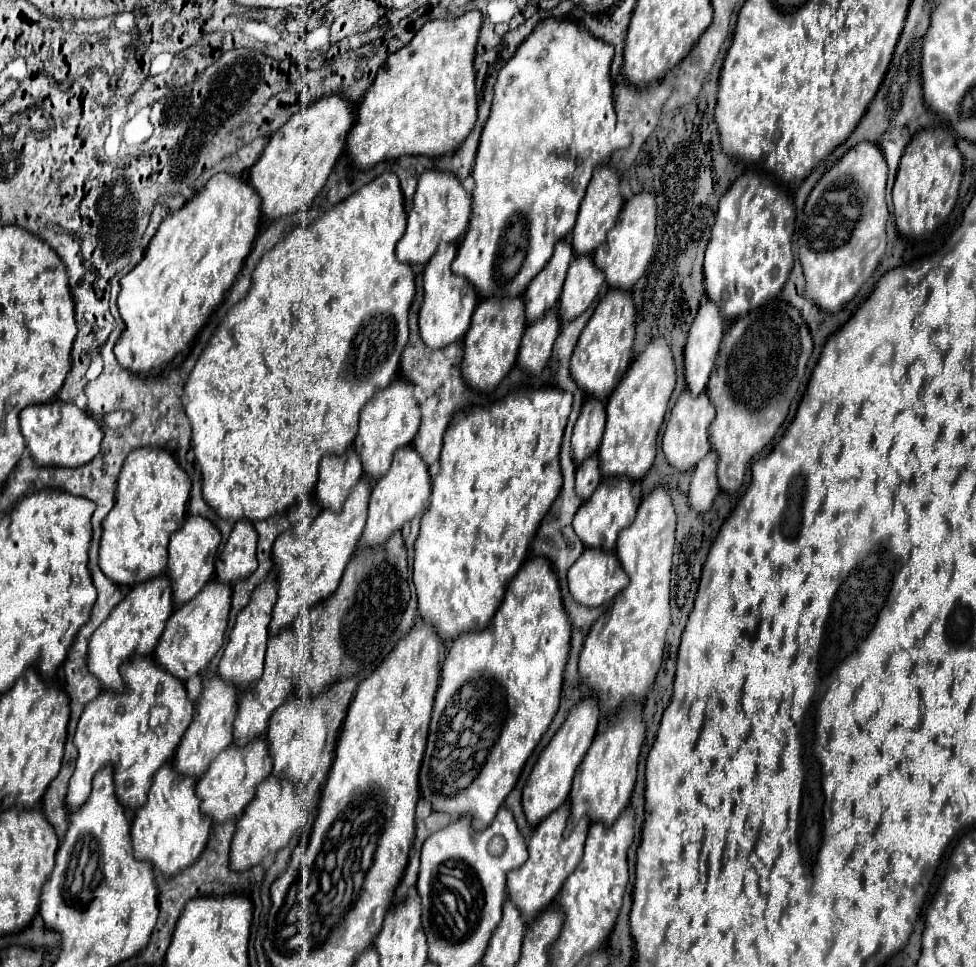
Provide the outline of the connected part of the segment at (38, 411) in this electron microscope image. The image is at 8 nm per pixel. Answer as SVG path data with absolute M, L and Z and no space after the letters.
M48 401L44 405L30 405L20 413L20 431L26 441L30 457L40 467L80 467L92 461L106 437L108 429L126 429L130 427L130 413L108 413L100 421L94 419L86 409L76 407L74 403Z

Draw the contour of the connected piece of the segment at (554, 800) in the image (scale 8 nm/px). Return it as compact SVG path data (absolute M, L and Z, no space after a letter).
M584 699L578 705L574 705L562 727L548 743L546 751L536 761L522 793L522 807L530 827L536 827L544 817L548 817L552 811L556 811L556 807L560 807L568 799L572 777L594 739L594 733L598 729L598 719L600 719L600 711L596 707L596 699Z

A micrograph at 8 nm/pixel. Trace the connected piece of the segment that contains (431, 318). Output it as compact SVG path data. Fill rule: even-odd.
M440 243L432 259L426 263L424 269L424 301L420 311L420 335L424 343L432 349L442 349L460 337L466 335L470 327L470 319L474 313L474 307L478 303L476 289L472 283L468 283L464 277L452 275L450 263L456 255L456 243Z

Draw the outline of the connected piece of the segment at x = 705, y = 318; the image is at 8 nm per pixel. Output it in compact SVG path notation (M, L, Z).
M704 301L698 309L696 319L688 331L684 347L684 369L686 385L692 395L706 391L710 371L718 353L720 339L724 335L724 317L712 301Z

